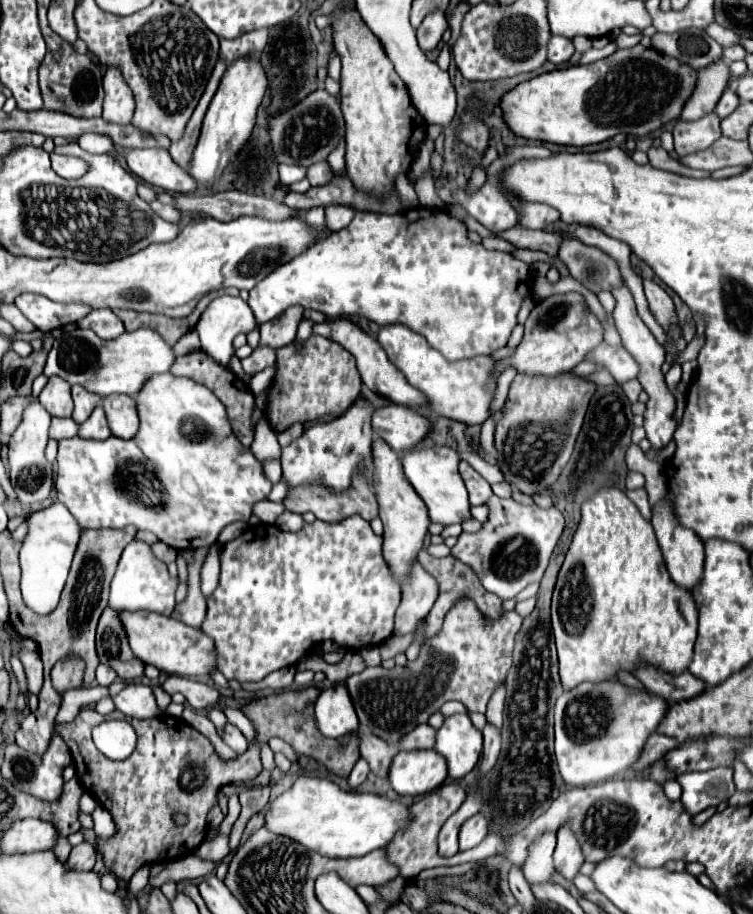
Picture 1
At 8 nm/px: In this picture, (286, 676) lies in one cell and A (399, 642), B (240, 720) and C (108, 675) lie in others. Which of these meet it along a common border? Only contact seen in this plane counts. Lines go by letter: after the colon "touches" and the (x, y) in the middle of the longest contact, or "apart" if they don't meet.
A: apart
B: apart
C: apart

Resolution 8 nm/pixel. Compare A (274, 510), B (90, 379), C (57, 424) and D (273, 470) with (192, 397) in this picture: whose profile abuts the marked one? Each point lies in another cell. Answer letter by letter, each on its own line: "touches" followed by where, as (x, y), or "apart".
A: touches (256, 503)
B: touches (148, 380)
C: touches (68, 438)
D: touches (264, 474)

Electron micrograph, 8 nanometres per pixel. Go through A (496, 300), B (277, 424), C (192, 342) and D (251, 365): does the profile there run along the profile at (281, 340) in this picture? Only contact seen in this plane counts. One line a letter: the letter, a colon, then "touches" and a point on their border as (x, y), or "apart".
A: touches (282, 313)
B: touches (285, 345)
C: apart
D: touches (268, 347)

